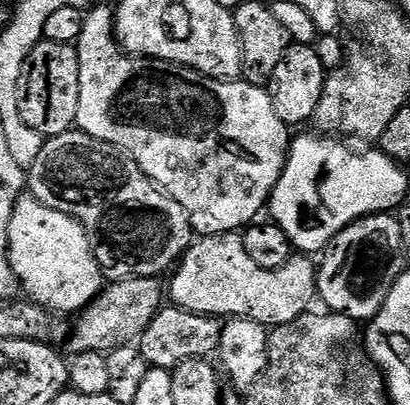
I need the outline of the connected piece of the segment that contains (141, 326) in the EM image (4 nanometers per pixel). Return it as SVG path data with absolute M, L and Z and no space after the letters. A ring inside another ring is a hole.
M137 277L136 279L116 279L108 282L100 291L99 296L88 307L84 307L79 319L69 331L70 350L74 353L89 353L90 351L102 351L104 353L124 347L130 343L138 344L139 338L149 329L149 321L165 306L165 287L159 284L158 278Z

